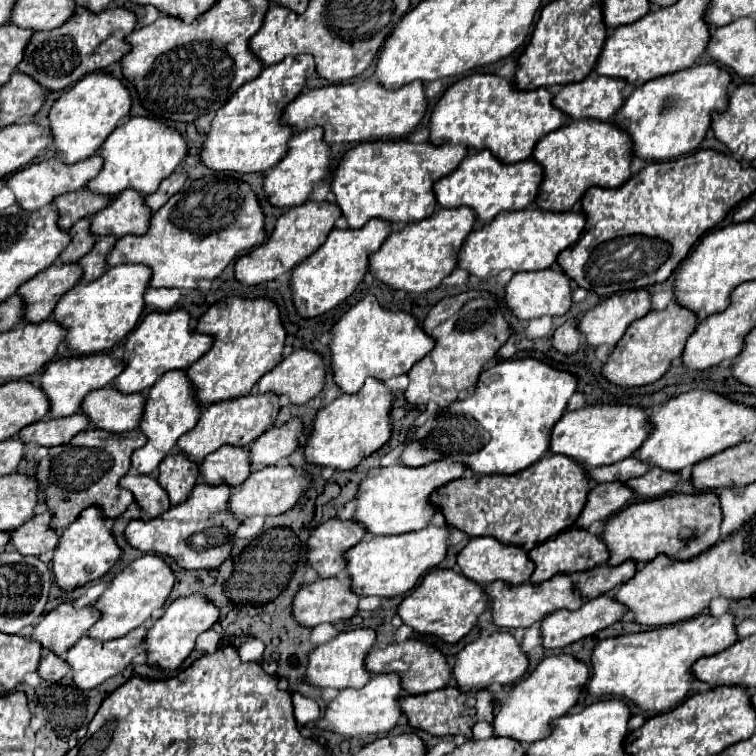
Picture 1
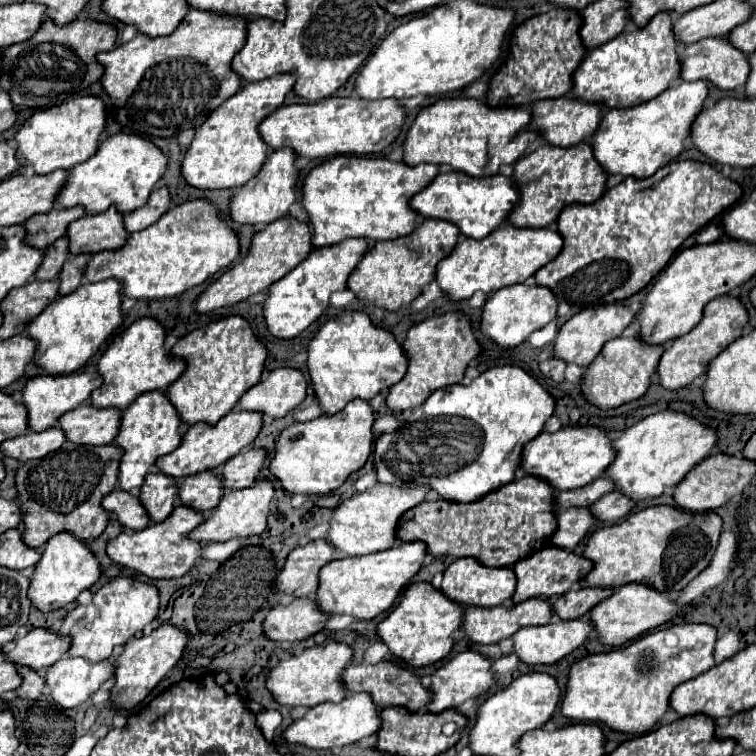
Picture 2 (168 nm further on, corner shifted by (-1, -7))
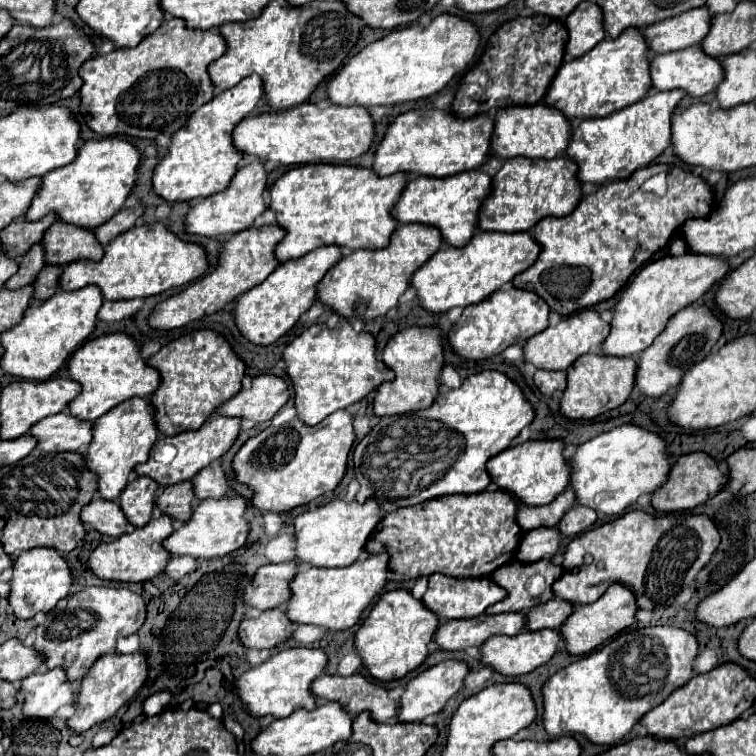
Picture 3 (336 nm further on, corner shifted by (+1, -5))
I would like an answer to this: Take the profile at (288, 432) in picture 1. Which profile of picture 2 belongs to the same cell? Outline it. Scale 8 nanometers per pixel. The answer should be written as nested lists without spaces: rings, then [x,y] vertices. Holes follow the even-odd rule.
[[[245,447],[239,451],[235,457],[231,457],[227,463],[221,465],[221,479],[223,479],[223,489],[245,489],[255,483],[255,477],[259,473],[259,467],[265,461],[265,451],[263,449],[253,449]]]

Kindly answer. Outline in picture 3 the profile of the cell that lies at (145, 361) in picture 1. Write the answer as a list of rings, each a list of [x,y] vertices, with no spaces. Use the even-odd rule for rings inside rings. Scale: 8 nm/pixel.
[[[123,331],[101,335],[81,345],[69,359],[69,373],[71,379],[79,381],[83,387],[83,391],[69,403],[69,411],[83,421],[95,421],[131,397],[153,395],[161,385],[159,371],[147,365],[141,357],[139,343]]]

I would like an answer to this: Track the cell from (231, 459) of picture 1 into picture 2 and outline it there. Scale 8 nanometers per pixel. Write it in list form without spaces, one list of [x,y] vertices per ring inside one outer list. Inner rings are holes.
[[[203,471],[197,475],[189,475],[177,481],[179,487],[179,501],[185,507],[191,507],[195,511],[207,513],[219,503],[223,495],[223,487],[219,487],[219,475],[213,471]]]

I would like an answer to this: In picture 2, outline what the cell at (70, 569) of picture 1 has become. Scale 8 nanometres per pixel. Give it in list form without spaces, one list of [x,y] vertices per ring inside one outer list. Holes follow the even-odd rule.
[[[59,533],[51,537],[41,549],[41,559],[35,563],[35,573],[31,575],[27,597],[35,609],[49,613],[75,601],[83,589],[89,589],[99,579],[99,575],[99,563],[87,545],[73,535]]]

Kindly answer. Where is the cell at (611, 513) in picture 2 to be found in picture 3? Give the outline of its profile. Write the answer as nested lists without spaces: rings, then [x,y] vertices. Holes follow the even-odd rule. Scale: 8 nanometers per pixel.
[[[573,505],[559,521],[559,529],[567,537],[575,537],[587,531],[595,521],[597,521],[597,513],[593,513],[593,509],[585,509],[585,505]]]

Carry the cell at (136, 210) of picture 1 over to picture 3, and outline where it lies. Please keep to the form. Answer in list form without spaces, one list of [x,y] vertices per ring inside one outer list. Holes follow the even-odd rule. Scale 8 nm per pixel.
[[[53,223],[45,235],[45,261],[53,265],[67,265],[77,259],[97,259],[103,253],[103,245],[97,241],[91,229],[77,229],[75,225]]]

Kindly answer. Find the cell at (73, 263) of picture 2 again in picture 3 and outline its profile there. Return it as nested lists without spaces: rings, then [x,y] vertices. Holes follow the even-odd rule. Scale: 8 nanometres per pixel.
[[[45,265],[43,271],[39,273],[39,277],[35,279],[35,299],[45,301],[49,297],[53,297],[59,291],[59,277],[63,273],[63,267],[57,265]]]

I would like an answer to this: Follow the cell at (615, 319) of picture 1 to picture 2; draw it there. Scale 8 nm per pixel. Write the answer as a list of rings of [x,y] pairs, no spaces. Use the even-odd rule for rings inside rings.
[[[601,305],[595,309],[585,309],[573,315],[567,323],[563,323],[553,345],[553,357],[563,359],[565,363],[577,363],[579,367],[587,367],[591,359],[595,359],[595,355],[601,351],[603,343],[619,337],[633,319],[635,313],[627,311],[627,307],[623,305]]]

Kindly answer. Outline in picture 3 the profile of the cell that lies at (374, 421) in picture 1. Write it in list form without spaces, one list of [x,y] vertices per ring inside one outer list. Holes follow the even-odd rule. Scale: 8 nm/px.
[[[341,409],[313,427],[293,419],[283,427],[267,427],[259,435],[251,437],[233,461],[233,471],[239,471],[237,481],[255,489],[251,505],[259,511],[281,513],[333,491],[345,475],[349,451],[355,441],[353,419],[353,413]]]

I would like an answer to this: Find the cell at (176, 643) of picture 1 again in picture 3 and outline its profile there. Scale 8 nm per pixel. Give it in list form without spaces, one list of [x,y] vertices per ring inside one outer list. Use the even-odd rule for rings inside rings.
[[[135,651],[129,655],[121,653],[109,653],[105,657],[99,657],[91,671],[81,681],[81,691],[77,699],[77,713],[67,719],[67,725],[75,733],[85,733],[89,727],[99,725],[111,717],[117,715],[121,707],[125,707],[145,685],[149,675],[149,661],[145,657],[145,651]]]

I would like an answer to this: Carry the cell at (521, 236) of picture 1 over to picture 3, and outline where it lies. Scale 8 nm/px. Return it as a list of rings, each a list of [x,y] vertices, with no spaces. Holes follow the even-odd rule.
[[[477,231],[465,247],[441,247],[413,273],[411,285],[417,289],[417,297],[427,311],[441,313],[453,307],[467,307],[483,301],[487,295],[513,281],[521,271],[529,269],[539,253],[541,245],[529,233]]]

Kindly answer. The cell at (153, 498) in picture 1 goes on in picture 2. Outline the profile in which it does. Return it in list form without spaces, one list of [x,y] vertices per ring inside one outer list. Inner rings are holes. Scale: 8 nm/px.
[[[113,489],[111,493],[107,493],[101,501],[101,507],[109,513],[113,513],[117,517],[117,521],[125,527],[125,529],[145,529],[149,525],[147,513],[143,511],[143,505],[139,503],[137,497],[127,495],[125,491]]]

